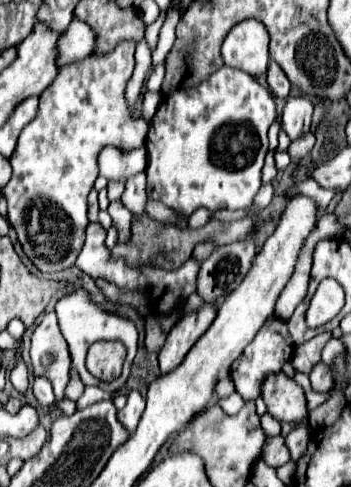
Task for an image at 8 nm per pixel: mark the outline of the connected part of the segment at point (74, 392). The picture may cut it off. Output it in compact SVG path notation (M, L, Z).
M71 370L71 380L69 380L67 388L65 388L65 396L75 402L75 400L83 394L83 388L85 388L85 386L83 386L83 382L81 382L77 370Z

